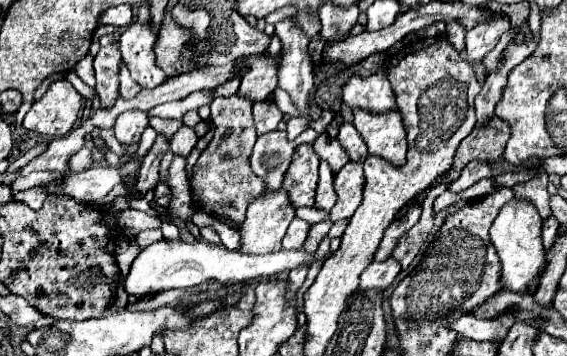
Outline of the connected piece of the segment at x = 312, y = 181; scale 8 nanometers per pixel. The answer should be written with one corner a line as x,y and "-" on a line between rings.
300,145
294,155
290,169
286,171
284,189
292,201
292,207
314,207
316,205
316,187
318,187
318,155
312,151
312,145

